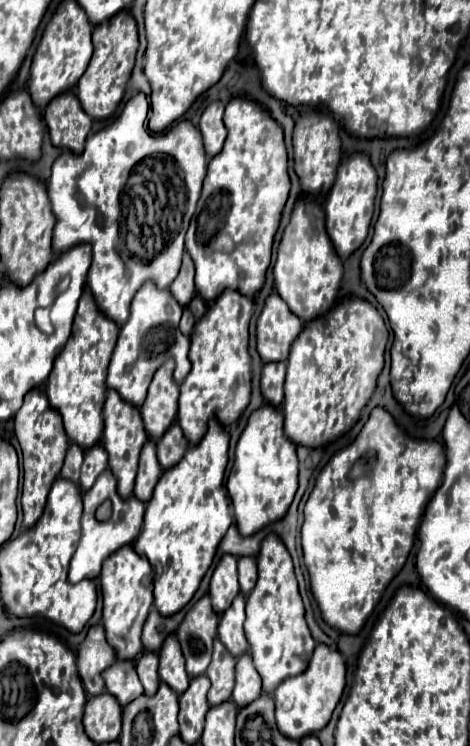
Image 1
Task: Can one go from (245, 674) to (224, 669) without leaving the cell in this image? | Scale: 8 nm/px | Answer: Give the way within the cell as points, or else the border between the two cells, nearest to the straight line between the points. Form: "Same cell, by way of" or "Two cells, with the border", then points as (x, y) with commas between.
Two cells, with the border (231, 701), (232, 692), (234, 691), (234, 686), (236, 685), (235, 667), (237, 659)

